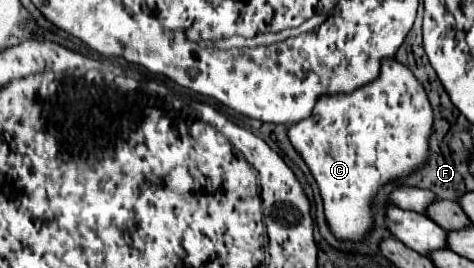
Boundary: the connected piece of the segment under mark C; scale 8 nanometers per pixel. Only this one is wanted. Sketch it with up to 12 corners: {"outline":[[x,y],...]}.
{"outline":[[389,59],[289,129],[327,223],[357,241],[371,201],[425,161],[433,111]]}

